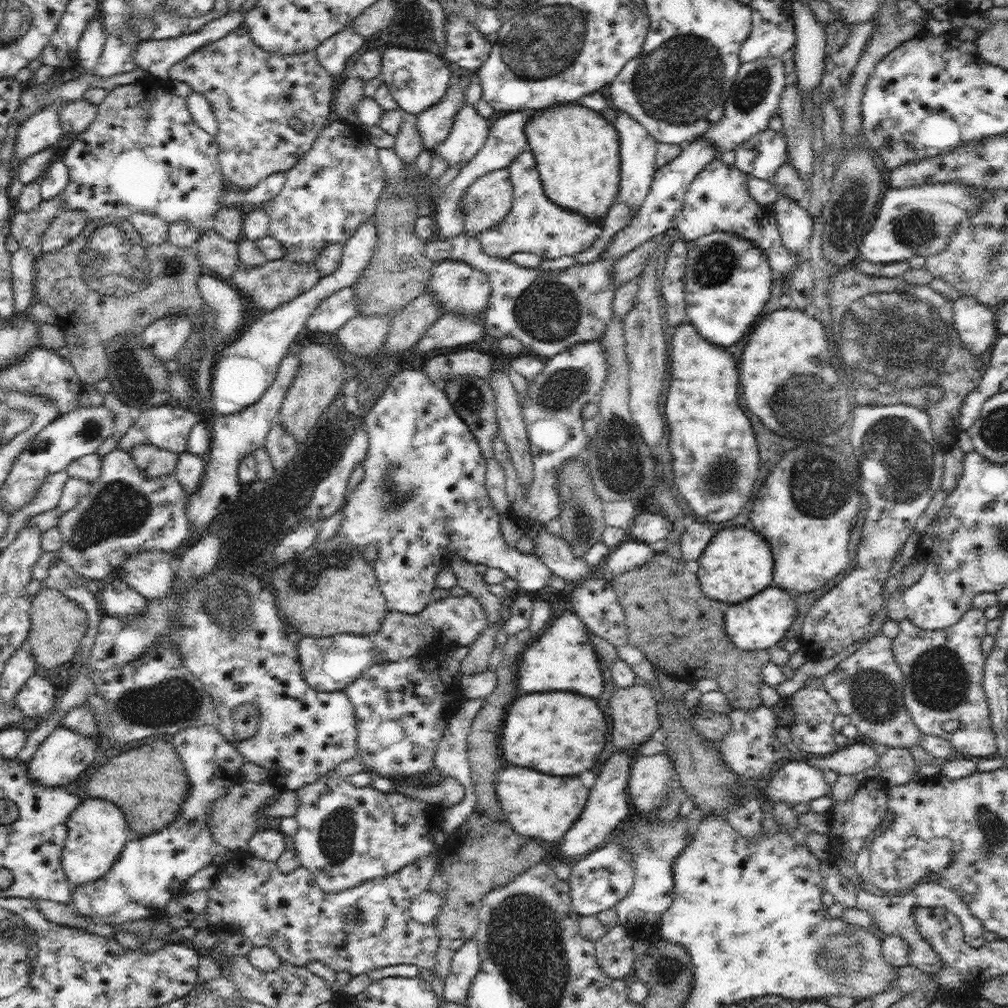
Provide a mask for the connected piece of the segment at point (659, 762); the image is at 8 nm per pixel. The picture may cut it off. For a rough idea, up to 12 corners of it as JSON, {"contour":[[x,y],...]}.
{"contour":[[666,752],[638,755],[628,776],[632,811],[657,811],[677,783]]}

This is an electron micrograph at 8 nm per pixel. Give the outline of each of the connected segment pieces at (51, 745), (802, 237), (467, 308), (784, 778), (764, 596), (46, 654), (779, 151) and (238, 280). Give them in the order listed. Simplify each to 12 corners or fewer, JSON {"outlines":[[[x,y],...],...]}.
{"outlines":[[[58,725],[28,762],[28,777],[62,787],[102,744]],[[778,193],[774,212],[784,248],[805,257],[817,217]],[[448,258],[437,262],[426,292],[444,313],[487,309],[484,271]],[[788,759],[762,787],[772,802],[796,806],[831,796],[816,766]],[[764,592],[725,609],[742,651],[781,645],[797,620],[790,594]],[[58,589],[31,598],[38,667],[71,664],[88,635],[84,607]],[[770,127],[741,143],[735,168],[767,182],[789,161]],[[238,261],[230,282],[268,311],[321,280],[315,261]]]}

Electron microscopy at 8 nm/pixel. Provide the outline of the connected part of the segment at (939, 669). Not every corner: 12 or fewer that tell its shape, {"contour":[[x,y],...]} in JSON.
{"contour":[[972,607],[941,630],[899,623],[892,651],[922,734],[997,751]]}

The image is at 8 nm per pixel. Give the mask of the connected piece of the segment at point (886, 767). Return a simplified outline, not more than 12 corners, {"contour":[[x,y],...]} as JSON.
{"contour":[[889,747],[878,770],[888,788],[915,775],[912,754]]}

